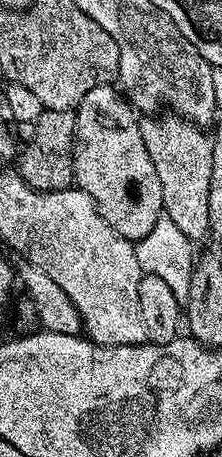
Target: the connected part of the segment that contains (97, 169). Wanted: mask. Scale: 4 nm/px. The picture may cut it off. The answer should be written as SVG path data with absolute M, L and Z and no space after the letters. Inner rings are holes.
M117 86L94 87L84 97L84 101L78 103L74 111L74 183L84 193L88 193L88 197L94 199L94 203L98 206L98 211L108 221L108 225L112 225L112 229L121 233L125 239L137 241L148 237L148 233L152 233L152 225L156 225L156 221L164 214L162 194L160 193L160 177L156 177L156 165L152 165L152 157L148 157L148 149L144 145L139 116L136 114L130 100L126 98L125 94Z

